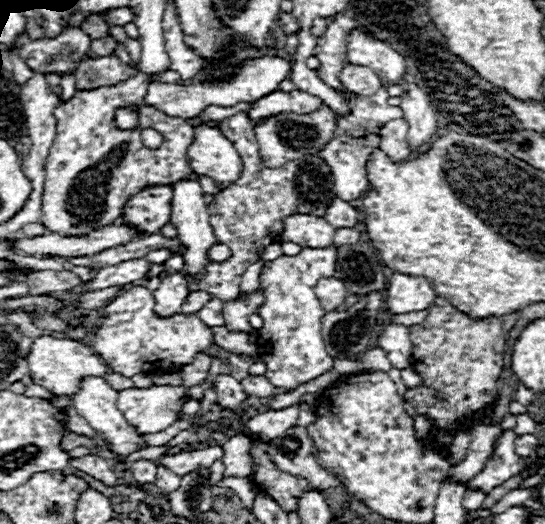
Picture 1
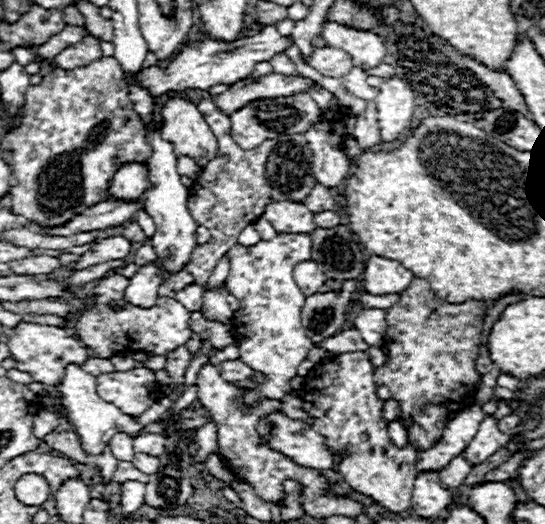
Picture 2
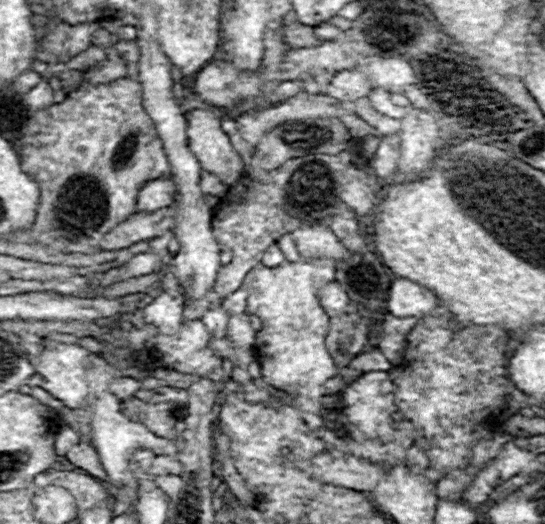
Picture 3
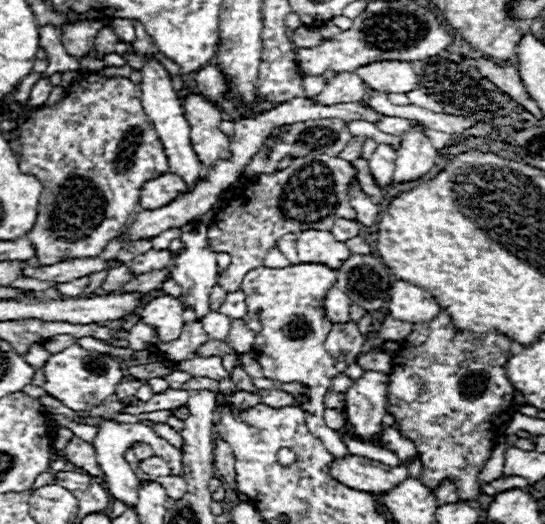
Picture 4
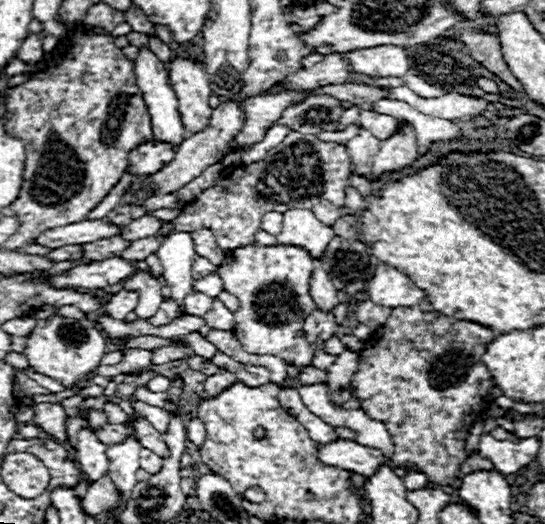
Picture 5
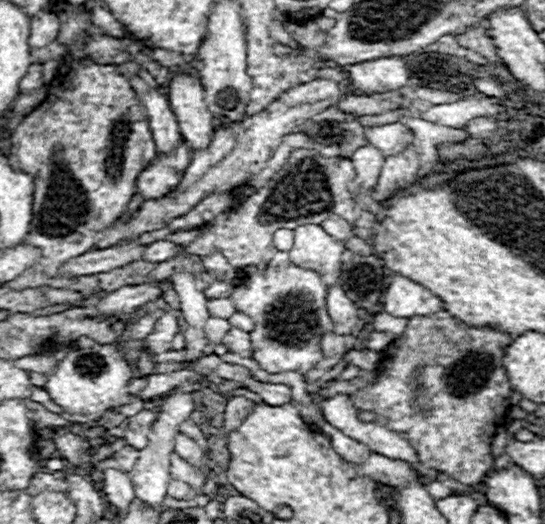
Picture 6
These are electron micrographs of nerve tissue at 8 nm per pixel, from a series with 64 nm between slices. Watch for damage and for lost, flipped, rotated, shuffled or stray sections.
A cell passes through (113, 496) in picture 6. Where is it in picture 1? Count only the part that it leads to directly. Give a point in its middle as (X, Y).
(97, 402)

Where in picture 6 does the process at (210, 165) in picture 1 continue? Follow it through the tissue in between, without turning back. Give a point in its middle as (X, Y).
(185, 91)

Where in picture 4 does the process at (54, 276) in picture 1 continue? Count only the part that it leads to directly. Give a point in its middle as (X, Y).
(72, 289)

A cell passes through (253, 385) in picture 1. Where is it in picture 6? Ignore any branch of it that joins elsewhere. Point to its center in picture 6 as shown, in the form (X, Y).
(238, 409)

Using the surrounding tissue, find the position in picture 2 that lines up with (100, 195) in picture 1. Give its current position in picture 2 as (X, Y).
(76, 177)

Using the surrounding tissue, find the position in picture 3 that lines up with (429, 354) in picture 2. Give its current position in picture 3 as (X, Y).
(452, 374)

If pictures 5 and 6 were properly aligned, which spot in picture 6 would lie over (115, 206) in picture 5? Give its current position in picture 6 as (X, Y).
(124, 234)

